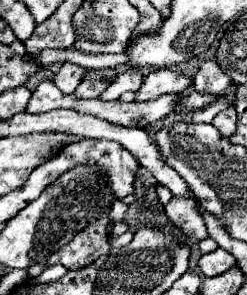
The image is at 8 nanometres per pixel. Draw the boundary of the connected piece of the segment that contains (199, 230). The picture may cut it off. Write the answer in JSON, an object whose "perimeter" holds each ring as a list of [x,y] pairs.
{"perimeter":[[[172,198],[172,202],[168,202],[164,206],[168,220],[182,230],[182,234],[190,240],[204,240],[208,238],[204,220],[200,218],[198,210],[196,210],[196,202],[192,198]]]}

